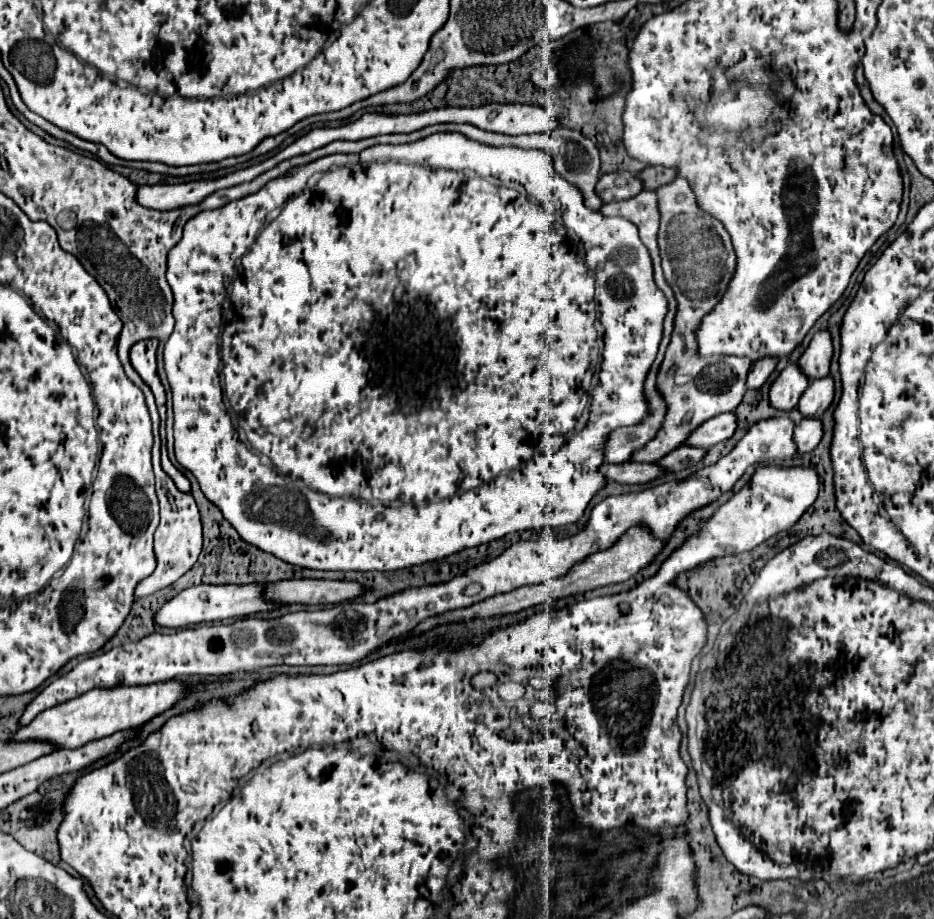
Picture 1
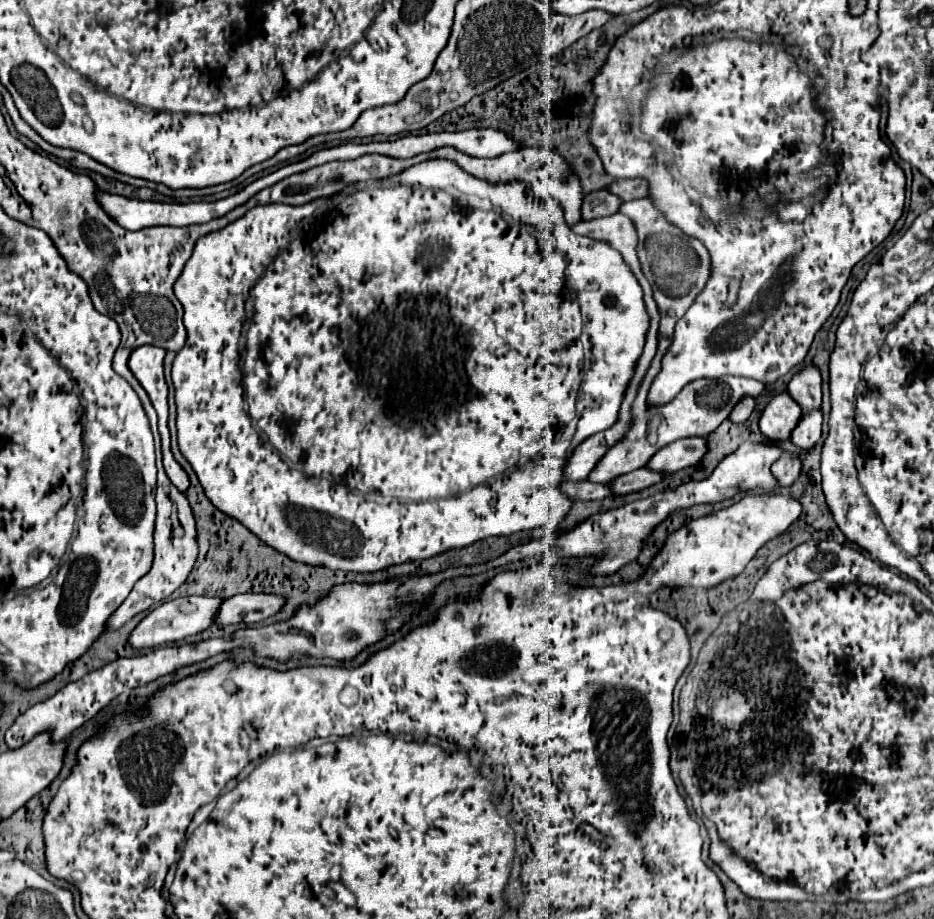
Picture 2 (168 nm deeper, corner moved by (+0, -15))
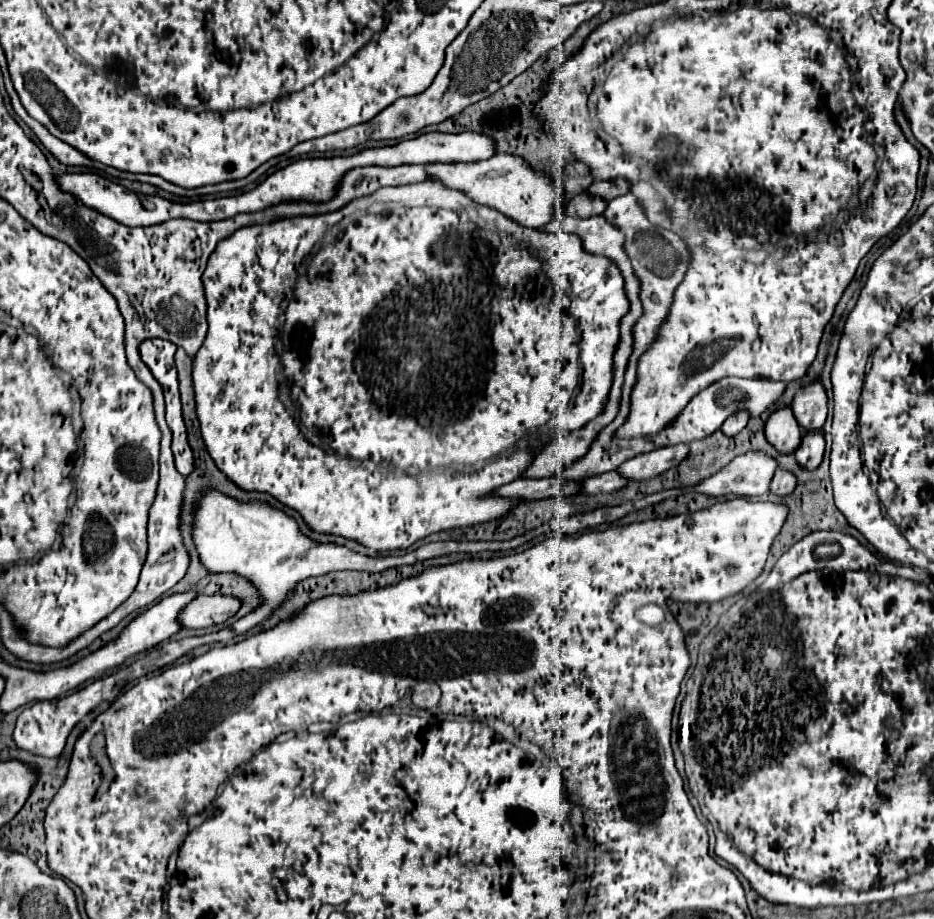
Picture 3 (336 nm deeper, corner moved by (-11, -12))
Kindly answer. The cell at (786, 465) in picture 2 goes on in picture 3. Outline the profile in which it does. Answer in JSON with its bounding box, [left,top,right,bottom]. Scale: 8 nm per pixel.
[771,468,797,496]

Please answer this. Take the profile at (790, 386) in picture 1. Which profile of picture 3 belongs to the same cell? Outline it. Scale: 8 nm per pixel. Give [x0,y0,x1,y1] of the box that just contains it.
[765,406,801,454]

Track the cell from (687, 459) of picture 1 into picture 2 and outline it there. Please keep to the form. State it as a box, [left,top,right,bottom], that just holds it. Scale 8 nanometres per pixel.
[608,469,664,495]

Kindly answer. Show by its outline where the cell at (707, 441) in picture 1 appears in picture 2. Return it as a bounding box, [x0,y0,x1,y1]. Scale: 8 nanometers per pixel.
[644,437,706,473]

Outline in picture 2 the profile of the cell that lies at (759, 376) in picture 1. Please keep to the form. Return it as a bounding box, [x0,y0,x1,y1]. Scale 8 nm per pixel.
[728,397,754,423]

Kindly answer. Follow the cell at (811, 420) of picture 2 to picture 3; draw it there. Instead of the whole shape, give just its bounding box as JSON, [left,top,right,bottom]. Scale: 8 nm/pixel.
[795,430,825,470]

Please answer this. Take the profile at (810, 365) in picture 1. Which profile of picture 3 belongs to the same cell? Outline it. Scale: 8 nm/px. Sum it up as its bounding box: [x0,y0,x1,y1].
[793,380,827,430]

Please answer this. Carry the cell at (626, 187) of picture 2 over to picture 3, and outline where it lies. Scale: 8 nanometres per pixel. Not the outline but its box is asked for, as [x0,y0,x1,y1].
[589,178,631,200]

